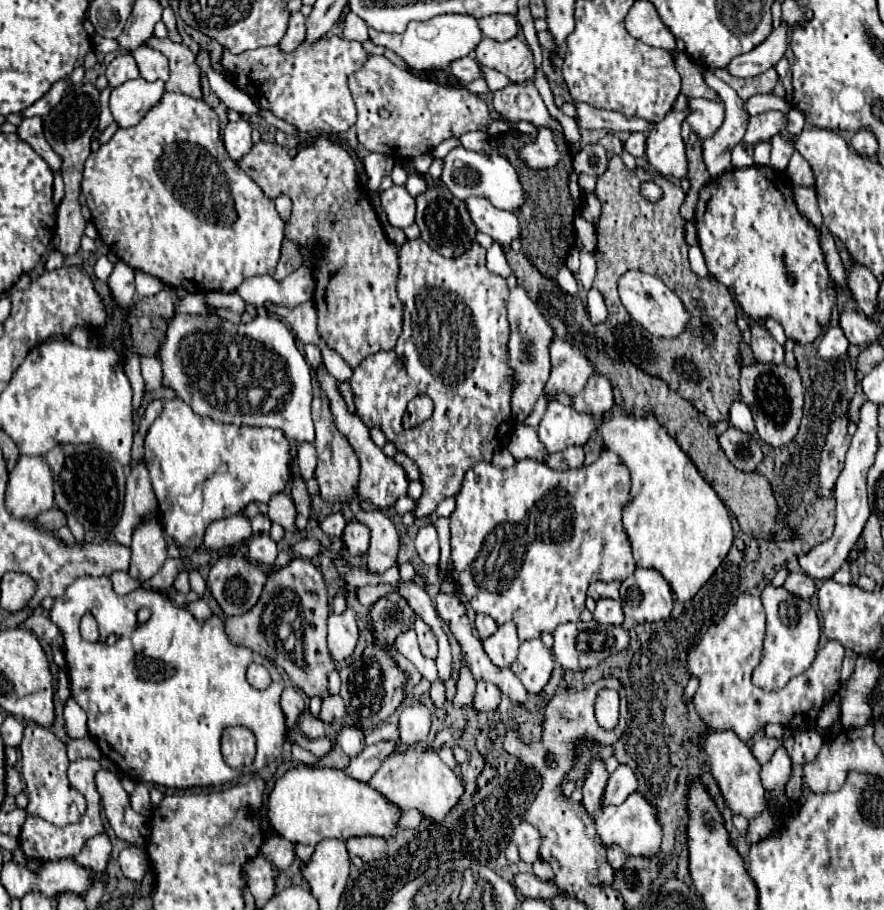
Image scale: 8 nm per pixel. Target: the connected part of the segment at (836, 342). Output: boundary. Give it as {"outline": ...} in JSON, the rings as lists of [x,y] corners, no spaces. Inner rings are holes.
{"outline":[[[828,327],[826,333],[818,341],[816,353],[818,353],[820,359],[828,361],[828,359],[834,359],[834,357],[844,355],[846,349],[848,349],[848,339],[840,331],[840,327]]]}

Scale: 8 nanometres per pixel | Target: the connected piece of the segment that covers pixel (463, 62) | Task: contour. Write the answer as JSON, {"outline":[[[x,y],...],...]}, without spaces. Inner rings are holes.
{"outline":[[[468,55],[468,57],[462,57],[462,59],[452,61],[452,63],[450,63],[450,71],[452,71],[452,75],[458,77],[462,83],[470,83],[472,79],[476,79],[476,77],[482,75],[482,73],[480,73],[480,65],[476,63],[474,55],[472,55],[472,57]]]}

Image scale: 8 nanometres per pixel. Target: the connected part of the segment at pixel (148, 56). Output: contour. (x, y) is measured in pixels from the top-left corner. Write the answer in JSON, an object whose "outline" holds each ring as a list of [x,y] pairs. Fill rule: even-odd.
{"outline":[[[144,45],[136,51],[132,51],[138,69],[140,69],[140,77],[144,77],[146,81],[156,81],[168,79],[168,59],[164,59],[164,55],[160,51],[154,51],[152,47]]]}

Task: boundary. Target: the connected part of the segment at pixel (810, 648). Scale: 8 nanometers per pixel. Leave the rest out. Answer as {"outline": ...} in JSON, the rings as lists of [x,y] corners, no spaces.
{"outline":[[[768,583],[762,591],[762,605],[766,609],[764,655],[752,679],[756,685],[772,691],[784,687],[792,677],[804,673],[810,667],[820,639],[820,623],[816,611],[812,611],[808,601],[792,595],[784,587],[774,587],[772,583]]]}

